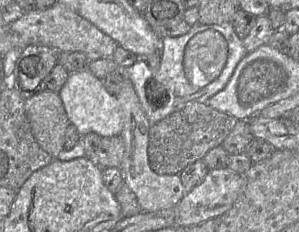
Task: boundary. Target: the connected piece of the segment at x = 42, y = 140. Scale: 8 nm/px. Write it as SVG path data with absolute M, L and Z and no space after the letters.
M45 89L25 100L25 111L32 133L38 144L54 159L64 150L65 134L70 125L65 107L59 93Z

